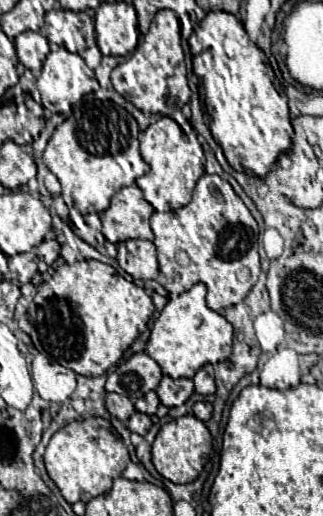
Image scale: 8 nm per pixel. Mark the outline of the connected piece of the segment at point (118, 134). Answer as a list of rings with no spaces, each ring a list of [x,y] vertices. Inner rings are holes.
[[[92,94],[82,98],[72,110],[72,116],[66,118],[52,134],[46,150],[44,150],[44,164],[50,168],[50,172],[60,180],[62,190],[70,188],[74,206],[82,214],[92,212],[104,212],[110,206],[110,198],[114,192],[118,192],[124,186],[130,186],[138,176],[146,174],[150,166],[142,160],[138,152],[138,124],[136,120],[118,104],[106,100],[98,100]]]

